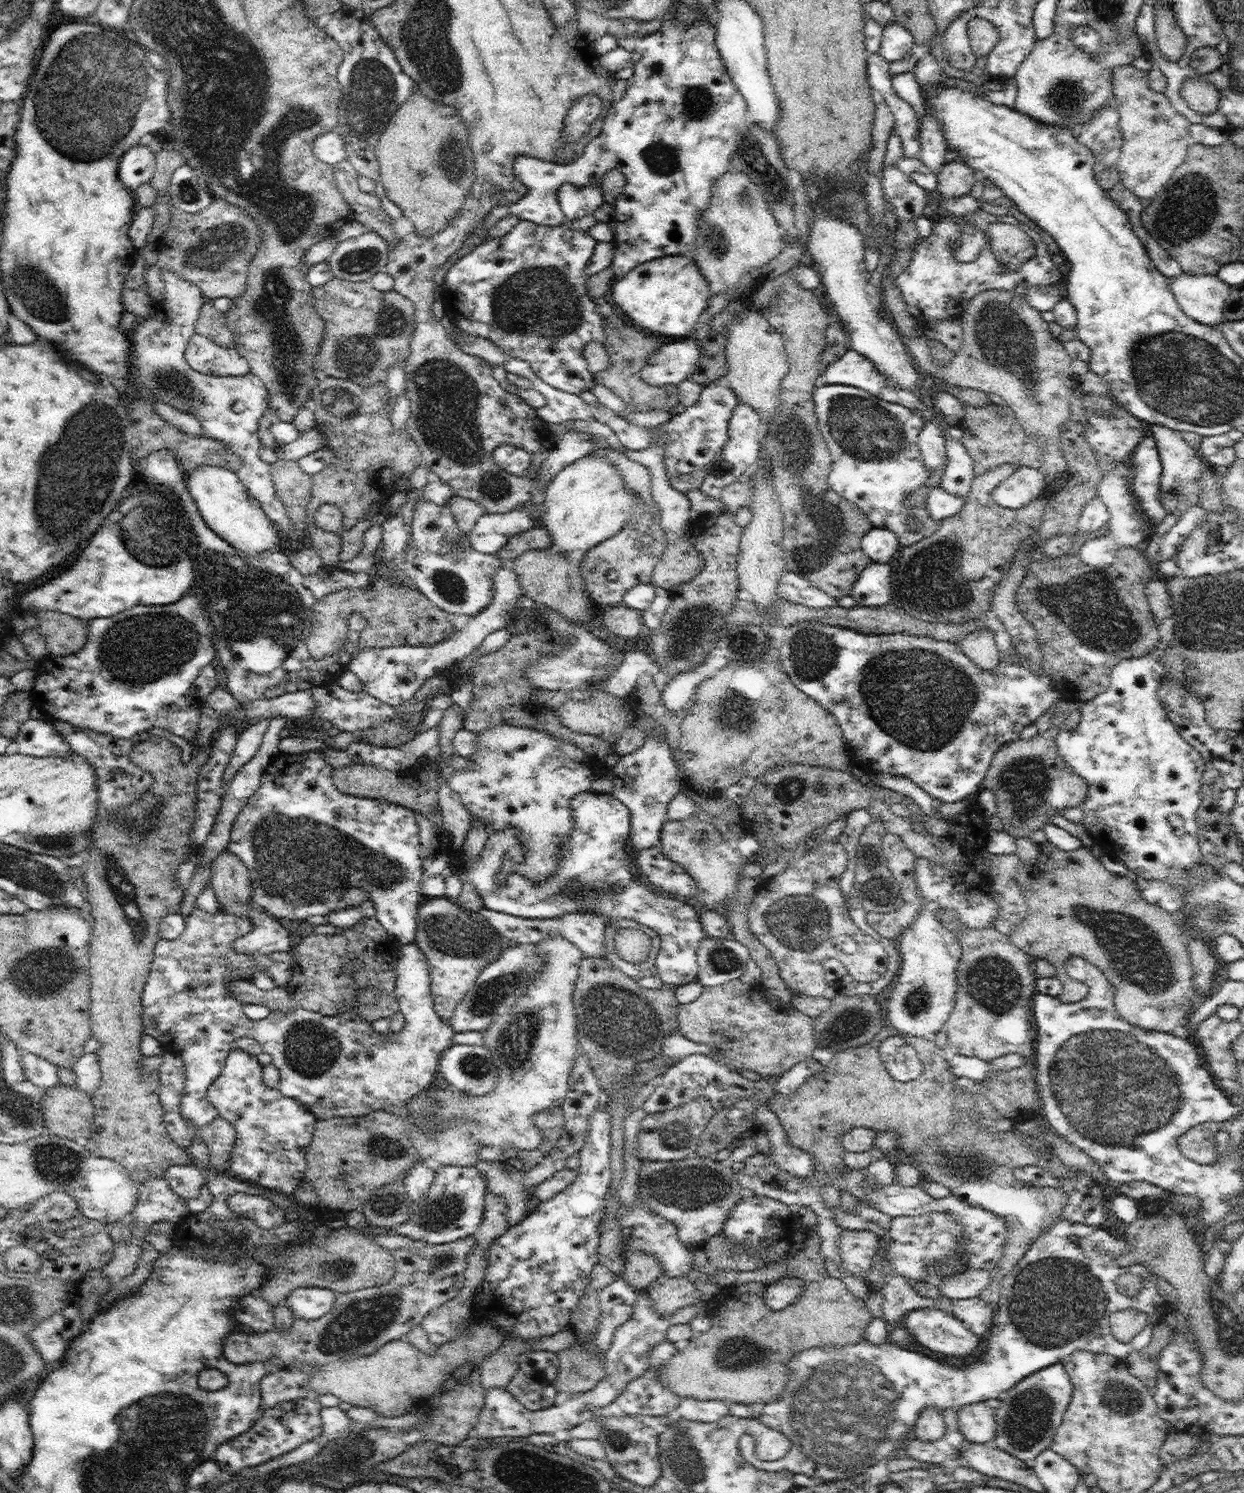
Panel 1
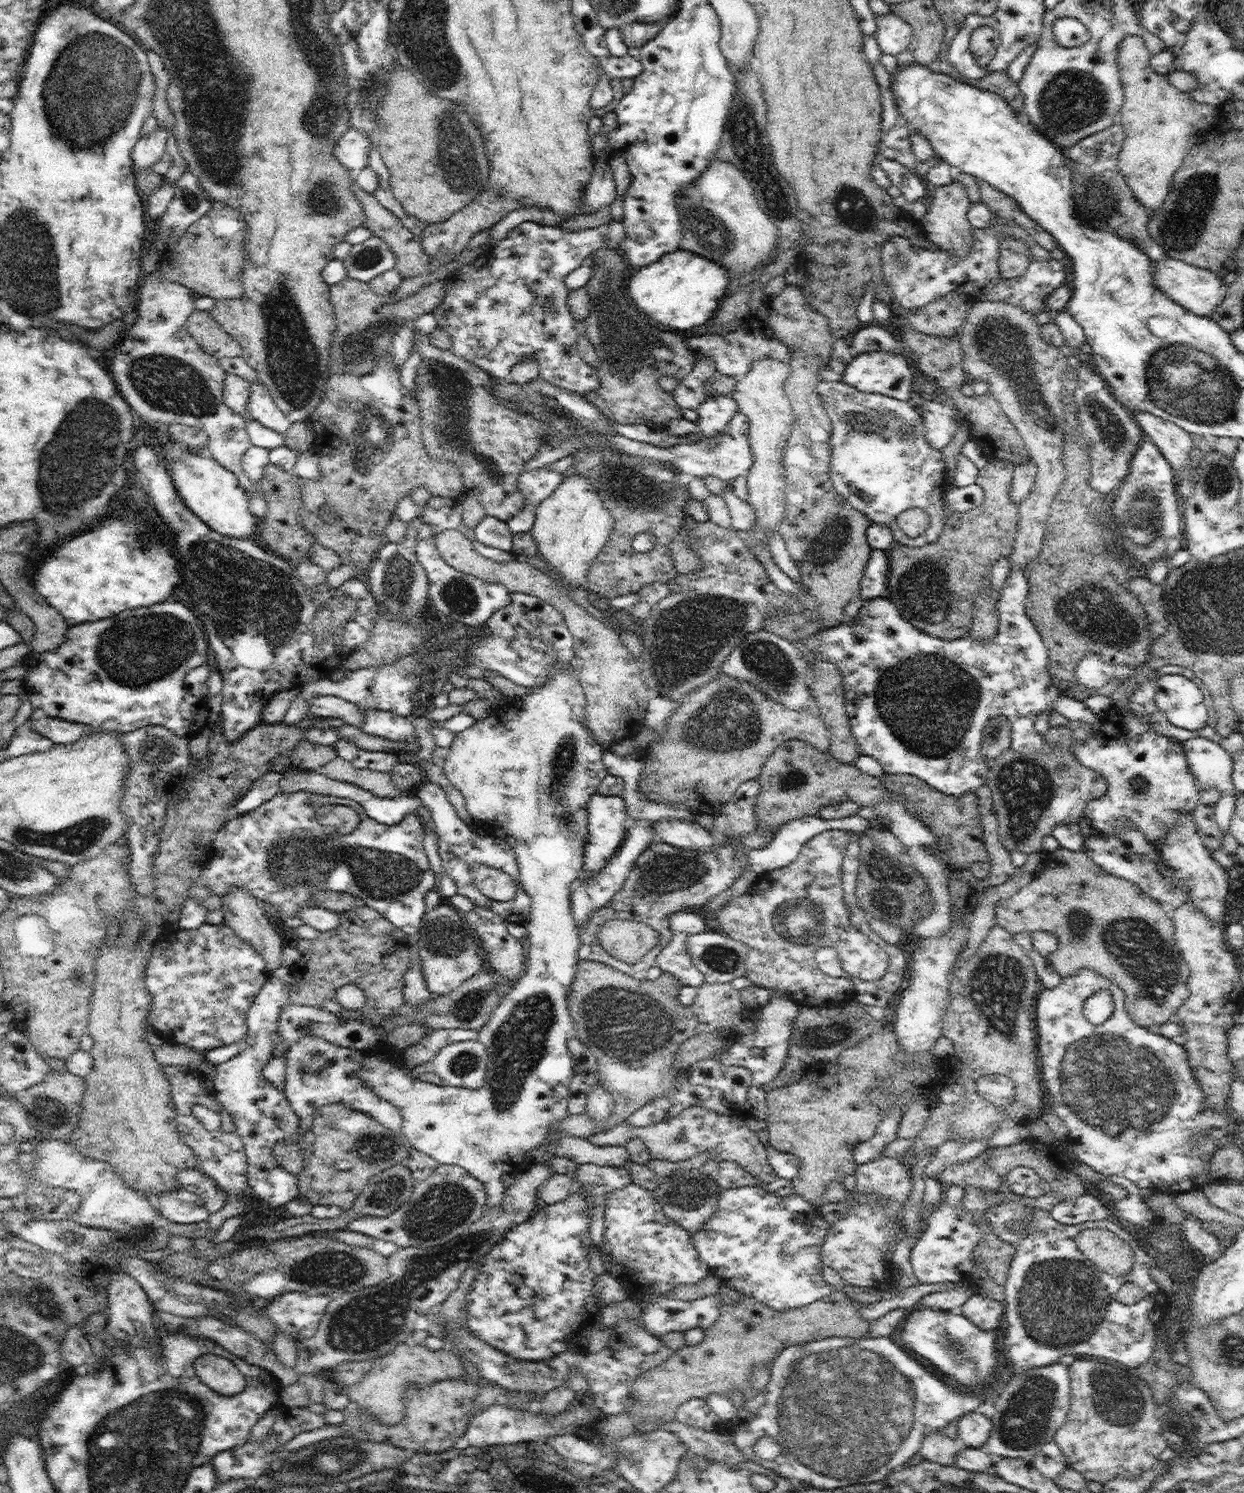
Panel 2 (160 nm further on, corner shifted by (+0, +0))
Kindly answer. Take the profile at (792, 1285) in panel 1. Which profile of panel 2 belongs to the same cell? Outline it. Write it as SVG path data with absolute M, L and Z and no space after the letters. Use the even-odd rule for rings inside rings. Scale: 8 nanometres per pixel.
M733 1186L721 1190L716 1210L691 1239L699 1259L722 1284L739 1293L753 1296L767 1307L783 1311L806 1306L833 1293L833 1286L827 1284L820 1274L825 1267L821 1259L821 1248L830 1227L831 1224L820 1214L818 1207L797 1194L782 1197L762 1187Z

